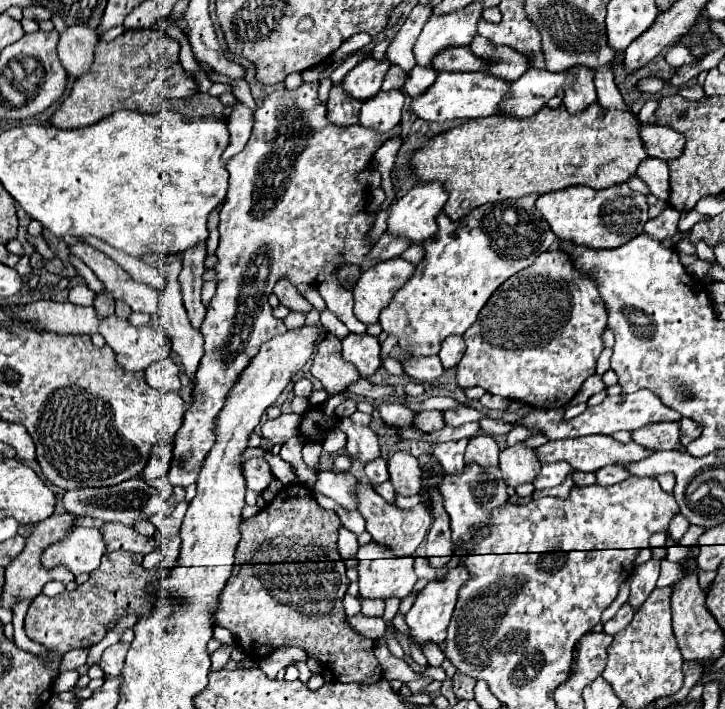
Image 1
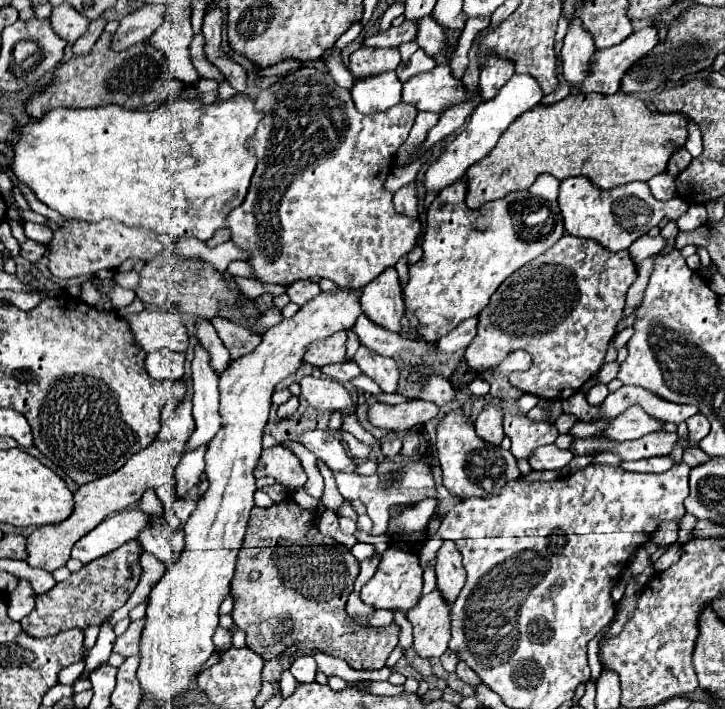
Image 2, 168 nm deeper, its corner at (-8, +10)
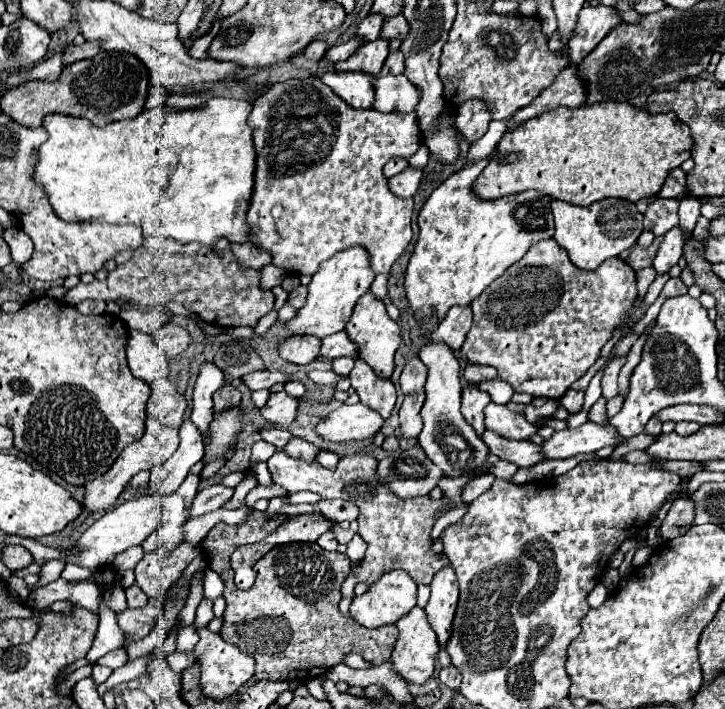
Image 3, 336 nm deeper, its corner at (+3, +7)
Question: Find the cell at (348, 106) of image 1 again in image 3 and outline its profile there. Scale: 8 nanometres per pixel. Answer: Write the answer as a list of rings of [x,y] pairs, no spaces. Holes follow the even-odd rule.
[[[315,39],[313,43],[309,43],[309,47],[303,51],[303,55],[305,55],[307,59],[311,59],[313,63],[319,63],[319,61],[323,59],[325,51],[327,51],[327,43],[321,41],[321,39]]]

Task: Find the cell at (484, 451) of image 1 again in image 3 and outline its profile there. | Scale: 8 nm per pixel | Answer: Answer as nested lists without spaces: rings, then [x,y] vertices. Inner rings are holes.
[[[465,387],[463,389],[463,403],[461,403],[461,413],[465,417],[465,421],[477,431],[477,435],[481,437],[485,433],[485,407],[491,403],[489,393],[481,391],[479,387]]]

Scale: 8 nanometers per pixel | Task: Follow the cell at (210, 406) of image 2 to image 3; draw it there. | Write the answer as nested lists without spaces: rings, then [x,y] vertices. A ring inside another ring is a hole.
[[[191,419],[183,421],[179,437],[181,437],[179,449],[173,453],[173,457],[165,465],[153,469],[151,473],[151,485],[149,485],[151,495],[173,493],[183,483],[189,469],[203,457],[203,435]]]

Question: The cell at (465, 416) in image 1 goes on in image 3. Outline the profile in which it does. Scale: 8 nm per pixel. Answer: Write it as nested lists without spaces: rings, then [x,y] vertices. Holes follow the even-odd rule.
[[[409,359],[401,373],[401,391],[405,395],[425,393],[425,379],[427,379],[427,367],[421,363],[421,359]]]

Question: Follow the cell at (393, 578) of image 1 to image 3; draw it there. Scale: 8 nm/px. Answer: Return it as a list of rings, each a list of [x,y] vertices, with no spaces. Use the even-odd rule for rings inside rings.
[[[397,569],[397,571],[387,571],[375,583],[371,583],[363,595],[353,597],[349,613],[359,625],[375,629],[381,625],[397,623],[405,613],[411,611],[415,601],[417,601],[417,583],[409,575],[405,575],[405,571]]]

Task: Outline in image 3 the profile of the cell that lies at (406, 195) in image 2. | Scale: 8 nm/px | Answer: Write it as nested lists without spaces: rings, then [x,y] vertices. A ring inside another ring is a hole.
[[[407,167],[405,171],[389,179],[389,189],[393,191],[393,195],[401,199],[411,199],[419,189],[419,181],[421,181],[421,171]]]

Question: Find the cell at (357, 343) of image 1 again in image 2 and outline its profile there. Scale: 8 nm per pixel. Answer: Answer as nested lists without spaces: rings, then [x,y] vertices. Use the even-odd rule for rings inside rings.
[[[358,348],[354,362],[360,366],[360,370],[366,376],[370,376],[380,386],[382,392],[386,392],[386,394],[396,392],[400,370],[392,358],[382,358],[382,356],[368,352],[368,348]]]

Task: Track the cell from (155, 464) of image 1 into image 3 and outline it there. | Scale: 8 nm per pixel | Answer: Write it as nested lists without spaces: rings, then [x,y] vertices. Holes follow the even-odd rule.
[[[159,379],[151,385],[153,393],[147,405],[147,413],[167,427],[181,427],[183,413],[187,407],[185,397],[169,379]]]

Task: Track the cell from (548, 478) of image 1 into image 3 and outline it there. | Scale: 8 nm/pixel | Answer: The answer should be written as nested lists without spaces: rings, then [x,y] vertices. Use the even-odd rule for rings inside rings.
[[[489,429],[483,433],[483,441],[493,451],[493,455],[503,461],[511,461],[517,467],[533,467],[545,461],[545,457],[541,455],[541,447],[531,441],[507,441]]]

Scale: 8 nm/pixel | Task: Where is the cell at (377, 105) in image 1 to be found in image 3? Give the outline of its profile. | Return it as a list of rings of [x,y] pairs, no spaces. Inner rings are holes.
[[[329,71],[321,75],[321,81],[329,85],[351,107],[371,109],[373,105],[373,77],[371,75]]]

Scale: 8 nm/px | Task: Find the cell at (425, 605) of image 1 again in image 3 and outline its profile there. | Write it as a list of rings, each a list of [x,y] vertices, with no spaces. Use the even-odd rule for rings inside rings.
[[[413,607],[397,621],[399,637],[391,655],[393,667],[407,683],[425,683],[433,675],[433,663],[441,649],[433,635],[425,609]]]

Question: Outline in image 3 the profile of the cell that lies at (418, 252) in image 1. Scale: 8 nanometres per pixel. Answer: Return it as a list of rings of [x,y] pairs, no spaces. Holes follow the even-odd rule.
[[[385,273],[385,275],[377,275],[377,277],[375,277],[375,281],[371,283],[371,291],[373,291],[373,295],[375,295],[375,297],[383,299],[383,297],[387,295],[387,281],[389,281],[389,275],[387,275],[387,273]]]

